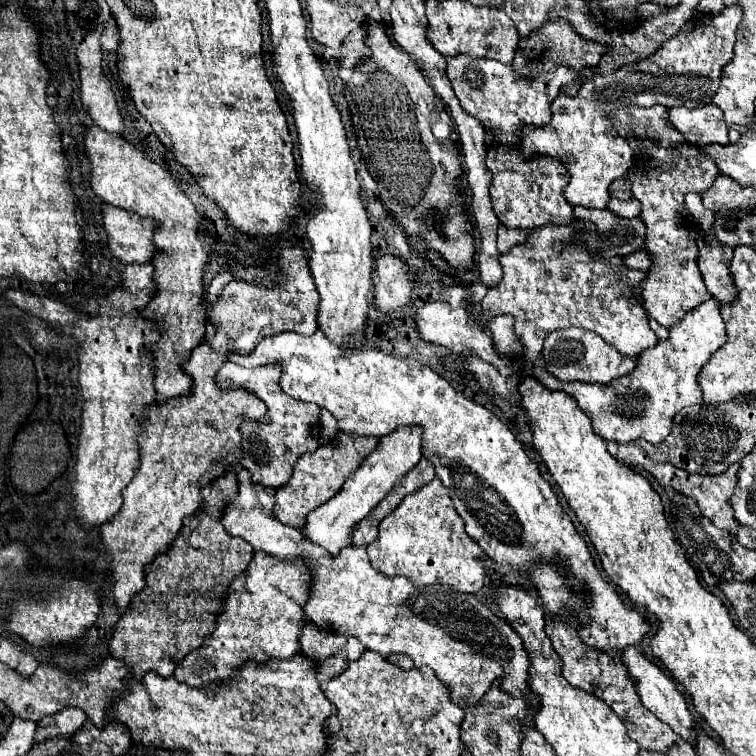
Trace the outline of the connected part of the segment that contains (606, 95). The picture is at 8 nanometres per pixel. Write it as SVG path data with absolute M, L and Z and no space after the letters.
M728 6L720 14L694 14L682 30L668 42L664 42L652 56L648 56L642 62L636 62L632 66L624 66L612 74L598 74L582 82L582 88L578 90L578 96L566 96L560 94L552 104L552 122L546 126L526 126L522 128L522 140L520 140L520 152L522 158L534 158L536 156L550 156L564 164L568 184L564 188L564 198L572 206L584 206L584 208L606 208L610 194L608 186L618 178L632 170L634 164L634 152L628 146L626 139L622 138L613 127L611 120L606 117L610 112L618 108L618 104L624 106L642 106L650 108L654 104L662 104L666 108L672 106L686 106L686 108L698 108L712 102L712 96L718 92L720 86L720 72L722 68L734 58L734 40L736 40L736 28L742 20L742 12L738 6Z

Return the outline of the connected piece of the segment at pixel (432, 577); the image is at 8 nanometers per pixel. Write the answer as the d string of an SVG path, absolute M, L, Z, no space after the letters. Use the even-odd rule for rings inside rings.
M438 478L408 494L380 522L380 534L366 550L378 572L386 576L406 576L416 586L448 584L470 594L476 594L484 586L486 554L464 532L462 518L454 510L448 488Z

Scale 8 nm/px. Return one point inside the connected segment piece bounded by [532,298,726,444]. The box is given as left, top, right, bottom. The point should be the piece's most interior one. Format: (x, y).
(641, 404)

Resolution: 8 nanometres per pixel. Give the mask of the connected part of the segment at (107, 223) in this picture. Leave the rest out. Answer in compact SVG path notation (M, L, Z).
M104 204L104 228L110 234L110 250L122 262L152 262L158 248L152 244L156 220Z

